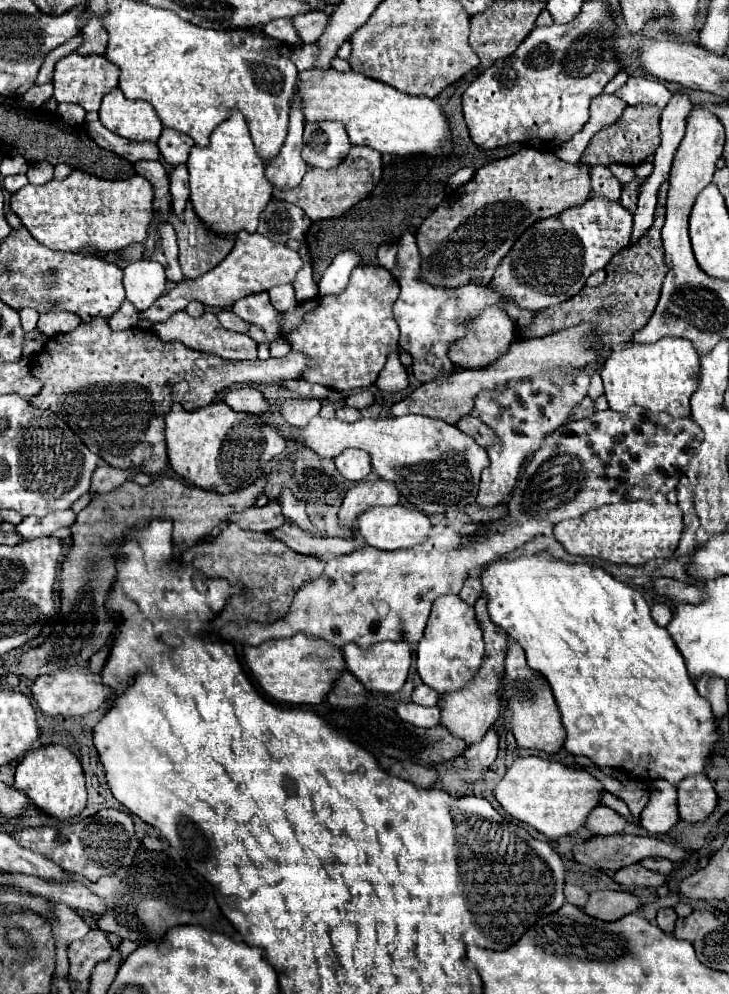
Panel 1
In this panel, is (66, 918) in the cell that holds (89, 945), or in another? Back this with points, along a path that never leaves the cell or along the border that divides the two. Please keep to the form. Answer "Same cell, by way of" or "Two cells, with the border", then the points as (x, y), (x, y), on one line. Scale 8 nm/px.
Two cells, with the border (68, 977), (68, 946), (73, 941), (85, 937), (85, 935), (88, 932), (90, 932), (90, 928), (92, 926)

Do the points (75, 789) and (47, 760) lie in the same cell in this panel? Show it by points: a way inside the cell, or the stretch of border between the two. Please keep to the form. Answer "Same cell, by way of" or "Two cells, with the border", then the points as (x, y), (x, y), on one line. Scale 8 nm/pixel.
Same cell, by way of (70, 780)

